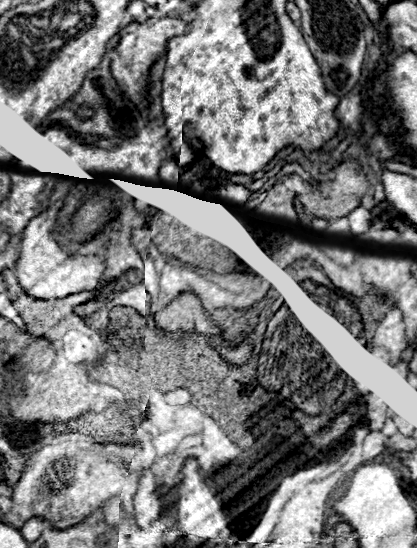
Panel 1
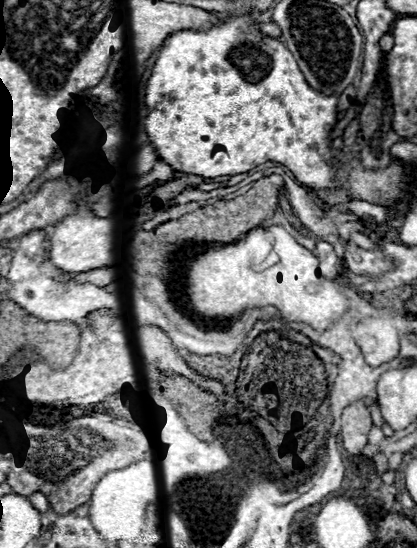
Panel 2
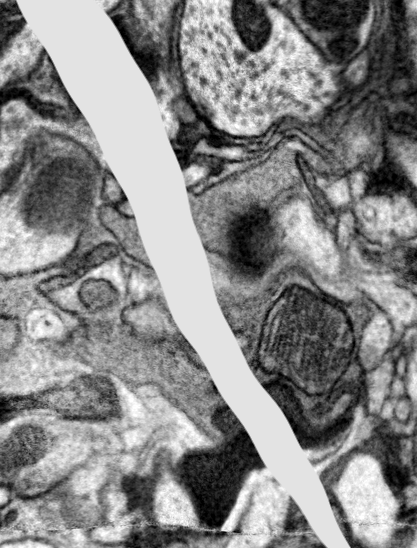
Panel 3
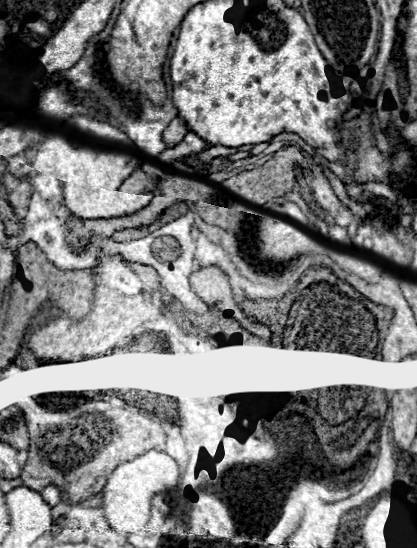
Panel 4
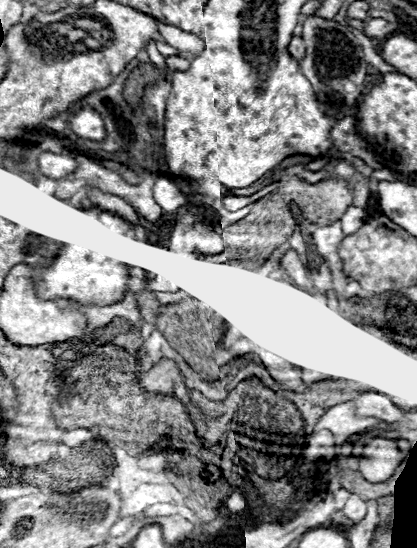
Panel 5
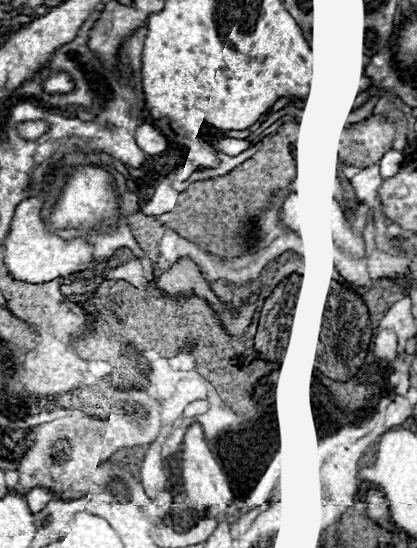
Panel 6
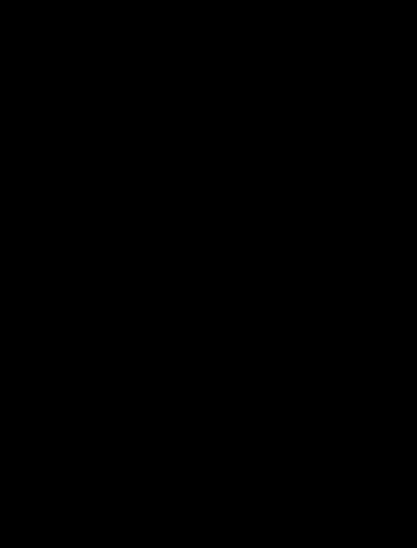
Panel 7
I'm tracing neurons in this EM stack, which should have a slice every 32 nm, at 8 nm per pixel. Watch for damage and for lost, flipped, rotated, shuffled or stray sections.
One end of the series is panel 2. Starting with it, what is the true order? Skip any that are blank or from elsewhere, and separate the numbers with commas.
2, 4, 3, 1, 6, 5

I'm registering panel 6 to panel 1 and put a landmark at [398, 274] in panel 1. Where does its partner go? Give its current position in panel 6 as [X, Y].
[406, 270]

